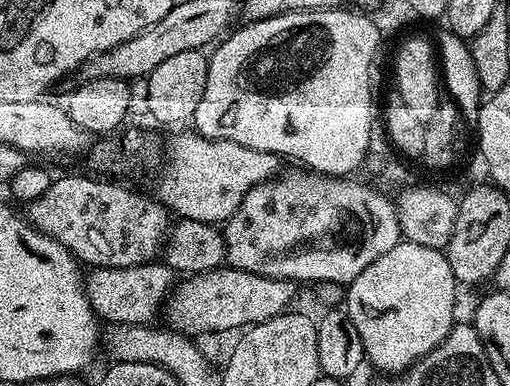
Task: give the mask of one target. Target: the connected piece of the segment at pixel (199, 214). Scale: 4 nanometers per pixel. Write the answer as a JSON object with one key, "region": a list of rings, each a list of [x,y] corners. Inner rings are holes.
{"region":[[[184,129],[168,143],[164,172],[156,183],[155,198],[168,208],[173,216],[202,221],[213,225],[223,225],[242,205],[242,197],[254,185],[262,185],[268,179],[281,174],[281,156],[258,149],[246,149],[225,139],[208,139],[196,134],[195,130]]]}

